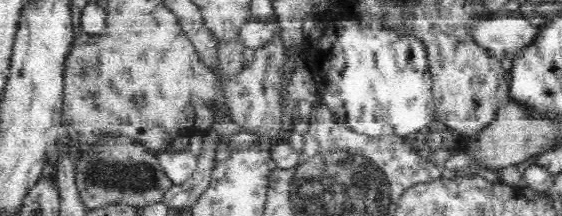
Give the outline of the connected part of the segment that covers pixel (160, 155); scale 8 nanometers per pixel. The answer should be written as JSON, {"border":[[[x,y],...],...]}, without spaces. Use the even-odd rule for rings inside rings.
{"border":[[[162,150],[156,154],[161,168],[173,184],[181,185],[191,178],[198,168],[198,157],[189,150]]]}

